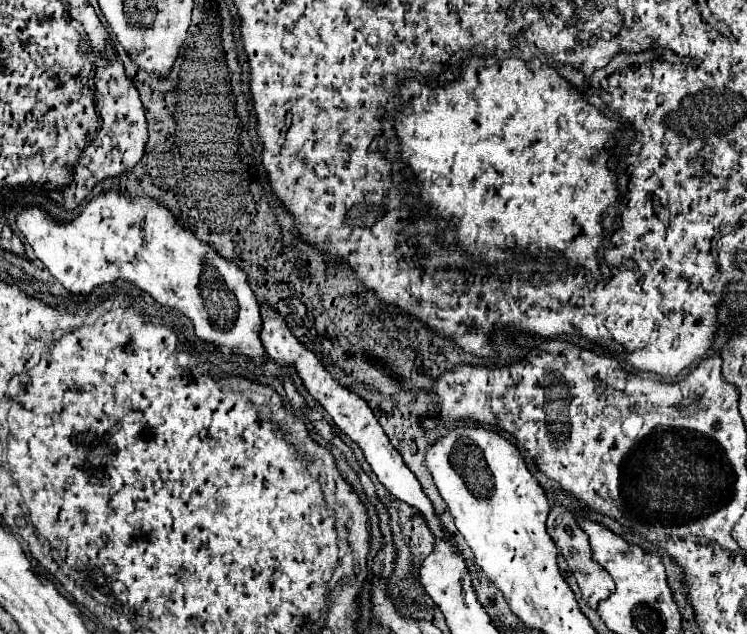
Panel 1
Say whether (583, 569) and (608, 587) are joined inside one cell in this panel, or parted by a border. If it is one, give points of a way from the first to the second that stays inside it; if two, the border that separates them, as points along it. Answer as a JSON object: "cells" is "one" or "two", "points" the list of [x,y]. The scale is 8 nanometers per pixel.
{"cells":"one","points":[[596,570]]}

